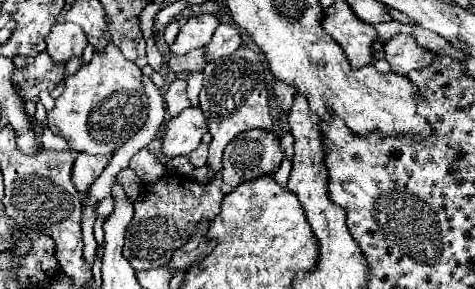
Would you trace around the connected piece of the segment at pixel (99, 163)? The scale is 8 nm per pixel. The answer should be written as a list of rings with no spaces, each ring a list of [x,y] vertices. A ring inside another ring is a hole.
[[[81,152],[73,164],[73,184],[79,192],[87,192],[91,182],[105,170],[105,166],[111,162],[111,154],[107,156],[93,156]]]

